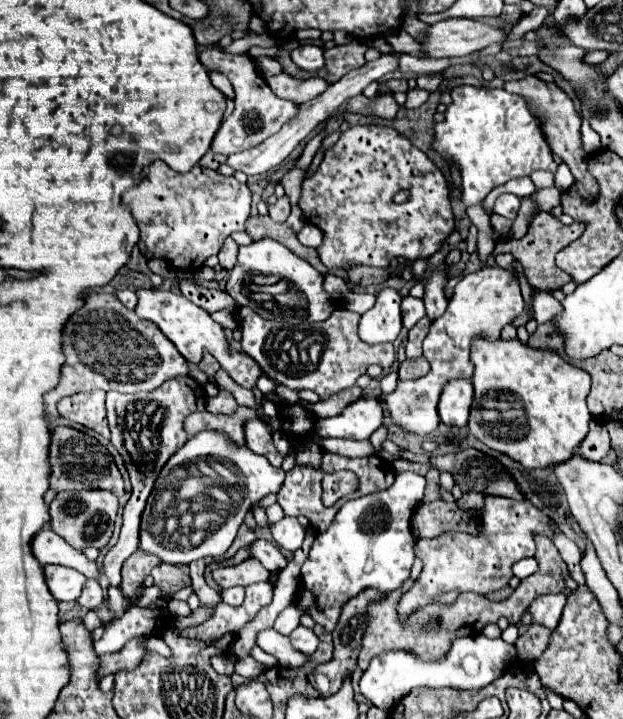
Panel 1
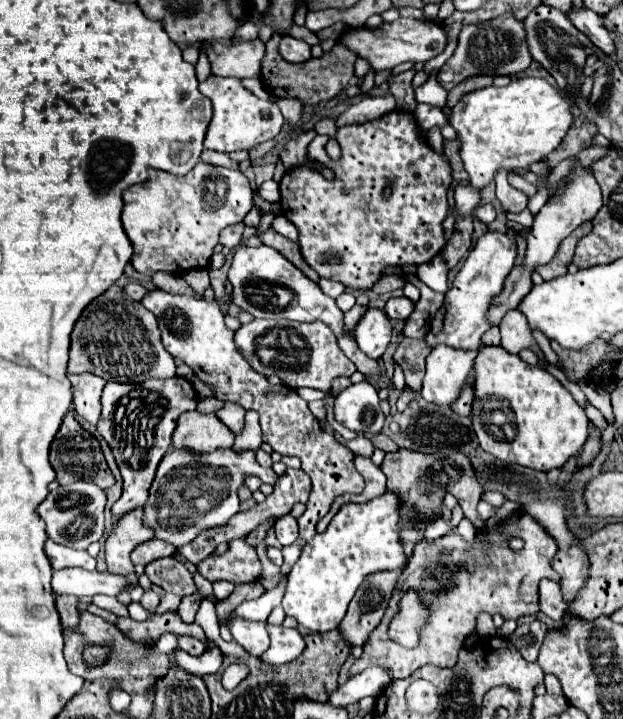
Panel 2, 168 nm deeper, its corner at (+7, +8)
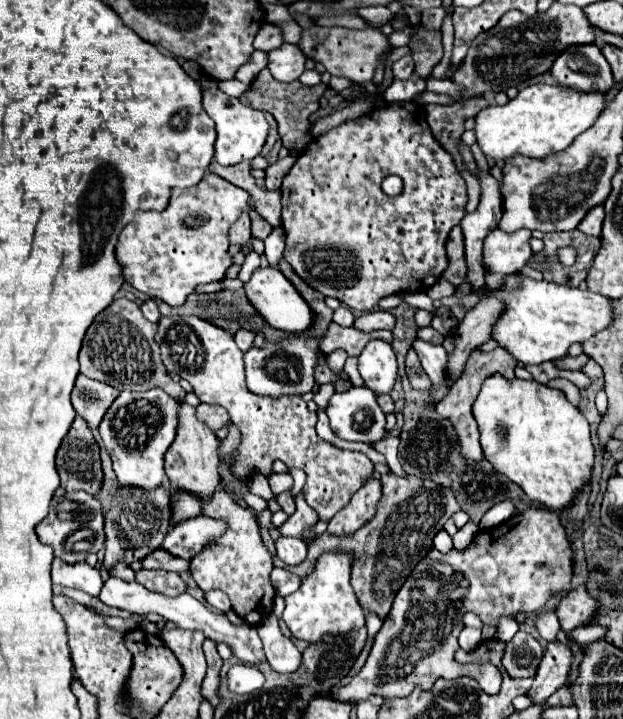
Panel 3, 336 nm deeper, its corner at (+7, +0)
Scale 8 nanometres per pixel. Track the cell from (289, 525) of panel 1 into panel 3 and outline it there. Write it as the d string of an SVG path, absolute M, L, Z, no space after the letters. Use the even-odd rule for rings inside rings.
M279 538L275 542L277 546L277 556L289 564L289 566L295 566L295 564L301 564L307 556L307 544L301 540L301 538Z

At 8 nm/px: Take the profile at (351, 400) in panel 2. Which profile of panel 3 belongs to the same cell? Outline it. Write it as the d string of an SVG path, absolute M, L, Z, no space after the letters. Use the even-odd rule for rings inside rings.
M365 386L335 392L329 400L327 416L333 432L343 440L375 442L385 436L385 414Z

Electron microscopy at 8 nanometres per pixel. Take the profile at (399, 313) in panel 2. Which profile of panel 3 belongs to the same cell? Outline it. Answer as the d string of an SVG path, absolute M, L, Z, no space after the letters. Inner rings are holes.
M373 310L363 314L353 322L353 328L361 332L373 332L373 330L393 330L395 328L395 318L389 312L383 310Z

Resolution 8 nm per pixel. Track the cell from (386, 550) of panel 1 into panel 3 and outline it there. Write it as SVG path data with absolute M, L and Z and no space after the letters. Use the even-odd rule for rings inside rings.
M327 552L323 554L311 576L301 582L301 588L285 598L287 606L283 612L283 620L289 626L291 634L305 642L317 642L323 634L329 632L351 632L365 626L365 616L355 600L355 592L349 584L353 556L343 552Z

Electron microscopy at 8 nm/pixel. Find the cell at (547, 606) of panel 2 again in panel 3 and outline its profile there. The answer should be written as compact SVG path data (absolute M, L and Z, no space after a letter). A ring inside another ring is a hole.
M587 586L571 590L561 598L557 606L557 616L565 632L591 624L597 612L599 612L599 602L589 594Z

